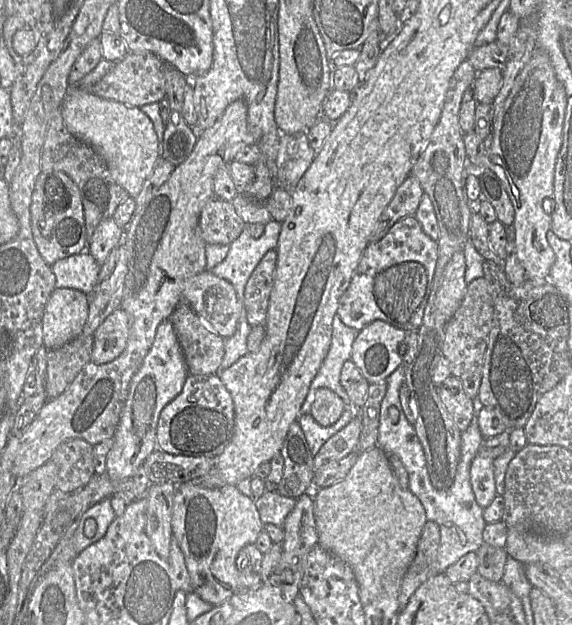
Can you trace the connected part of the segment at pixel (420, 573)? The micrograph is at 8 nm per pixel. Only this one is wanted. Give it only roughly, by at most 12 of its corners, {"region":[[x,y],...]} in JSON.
{"region":[[426,521],[416,555],[400,587],[404,608],[437,573],[440,530]]}

